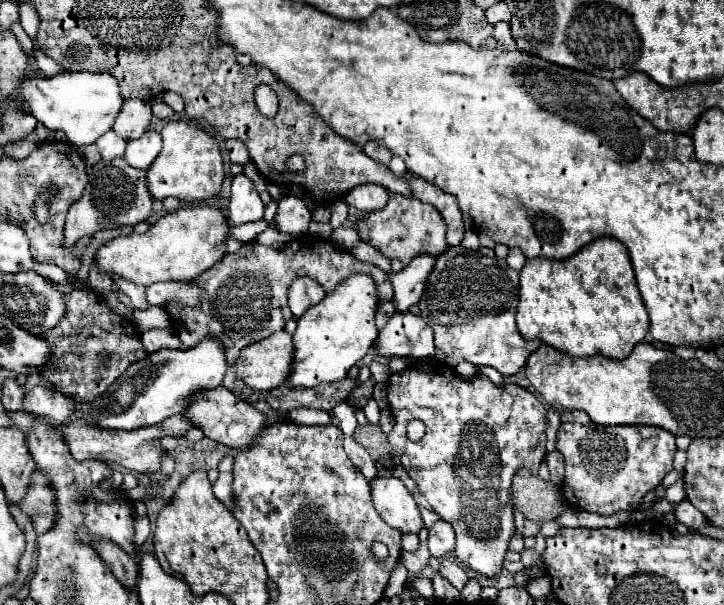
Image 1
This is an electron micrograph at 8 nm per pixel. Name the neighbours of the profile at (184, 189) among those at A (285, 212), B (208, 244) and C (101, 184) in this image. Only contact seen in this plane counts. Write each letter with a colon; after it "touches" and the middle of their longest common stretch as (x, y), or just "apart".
A: apart
B: touches (194, 202)
C: touches (148, 188)

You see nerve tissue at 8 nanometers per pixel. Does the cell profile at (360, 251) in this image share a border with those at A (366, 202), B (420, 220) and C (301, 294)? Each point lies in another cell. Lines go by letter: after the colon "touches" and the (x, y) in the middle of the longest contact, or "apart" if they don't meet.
A: apart
B: touches (377, 248)
C: apart

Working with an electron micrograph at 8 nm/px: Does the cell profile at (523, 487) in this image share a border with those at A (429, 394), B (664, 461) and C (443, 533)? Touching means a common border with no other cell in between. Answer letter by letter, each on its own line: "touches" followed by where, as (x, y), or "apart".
A: touches (512, 480)
B: touches (564, 496)
C: apart

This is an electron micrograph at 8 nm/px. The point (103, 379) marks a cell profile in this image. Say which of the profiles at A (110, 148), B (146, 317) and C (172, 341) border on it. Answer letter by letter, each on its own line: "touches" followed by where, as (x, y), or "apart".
A: apart
B: touches (136, 326)
C: touches (143, 344)

